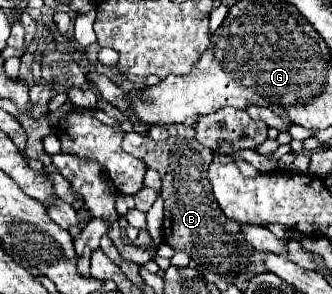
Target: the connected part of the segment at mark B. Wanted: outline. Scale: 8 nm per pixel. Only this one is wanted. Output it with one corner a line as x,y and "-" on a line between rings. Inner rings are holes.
127,132
123,138
123,150
137,156
145,162
147,168
155,168
161,174
163,186
161,196
165,202
163,218
163,242
169,244
175,252
185,252
191,256
191,262
203,274
219,276
239,276
249,270
251,254
255,252
251,244
243,238
243,224
229,220
215,202
211,194
211,184
207,178
207,168
213,162
213,152
199,144
195,138
169,136
167,140
155,142
149,136
137,132

